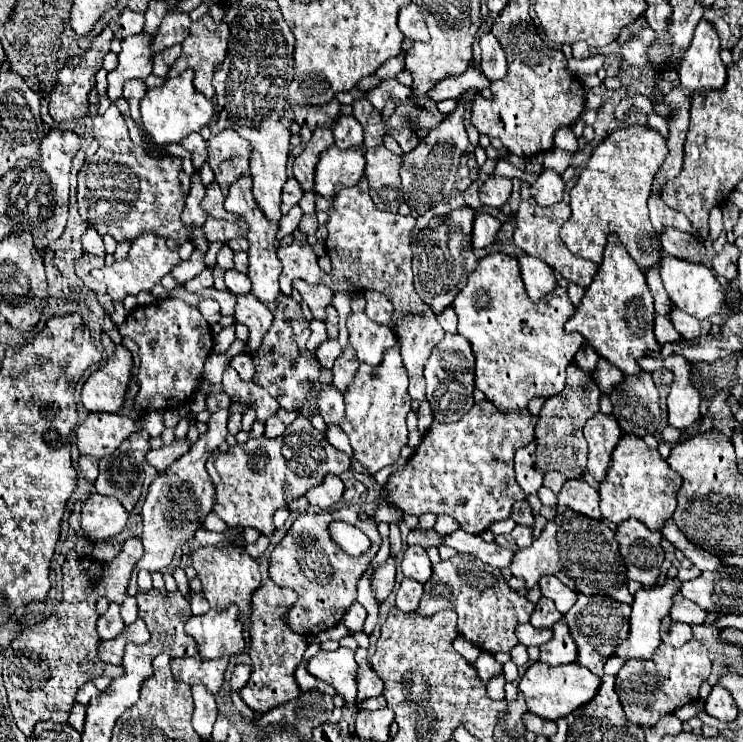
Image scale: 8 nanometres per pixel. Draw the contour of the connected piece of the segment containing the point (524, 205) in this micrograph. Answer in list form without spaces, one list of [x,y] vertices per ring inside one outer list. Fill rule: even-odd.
[[[520,179],[520,181],[521,206],[519,206],[517,214],[515,214],[515,218],[517,218],[517,228],[515,228],[515,234],[513,234],[515,246],[517,246],[519,250],[523,250],[525,254],[531,254],[531,256],[537,256],[537,258],[545,260],[545,262],[547,262],[559,276],[563,276],[565,280],[569,280],[569,282],[573,282],[573,284],[577,284],[577,286],[581,286],[581,288],[587,288],[587,286],[593,282],[593,276],[597,274],[597,264],[573,256],[573,254],[567,250],[567,246],[561,242],[561,238],[559,238],[561,226],[563,226],[563,224],[567,222],[567,218],[571,216],[569,204],[559,202],[559,204],[555,204],[555,206],[551,206],[551,208],[541,208],[541,206],[537,206],[537,204],[531,206],[531,204],[528,203],[531,197],[531,185],[524,180]]]

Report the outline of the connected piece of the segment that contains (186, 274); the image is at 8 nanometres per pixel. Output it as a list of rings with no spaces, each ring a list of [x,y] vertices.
[[[195,248],[195,254],[189,258],[189,260],[185,260],[185,262],[181,262],[171,274],[183,284],[185,280],[189,280],[189,278],[193,278],[193,276],[197,276],[207,268],[207,264],[205,264],[205,260],[201,258],[201,252]]]

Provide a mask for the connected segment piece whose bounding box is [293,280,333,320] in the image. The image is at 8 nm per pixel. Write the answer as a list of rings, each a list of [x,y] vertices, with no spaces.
[[[295,280],[293,288],[297,288],[301,292],[301,298],[307,302],[307,306],[313,312],[313,316],[317,320],[325,320],[325,308],[331,304],[333,292],[327,286],[323,286],[323,284],[311,286],[311,284],[303,282],[303,280]]]

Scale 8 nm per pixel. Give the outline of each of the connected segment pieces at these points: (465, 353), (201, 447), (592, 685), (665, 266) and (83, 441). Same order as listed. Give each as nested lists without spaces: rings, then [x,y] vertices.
[[[445,334],[445,338],[433,348],[429,362],[425,364],[427,402],[437,422],[457,422],[473,406],[473,352],[469,342],[459,334]]]
[[[229,410],[213,412],[207,422],[209,430],[205,434],[199,434],[199,440],[191,446],[191,450],[187,454],[183,454],[173,466],[169,466],[169,470],[165,470],[149,486],[149,492],[147,492],[147,498],[143,504],[143,512],[141,512],[141,516],[143,516],[141,542],[143,542],[145,554],[133,570],[133,580],[137,578],[139,570],[147,570],[147,572],[163,570],[173,560],[175,548],[193,538],[195,530],[201,526],[199,516],[205,518],[213,510],[213,502],[215,502],[213,490],[215,488],[205,470],[205,462],[213,454],[213,450],[221,442],[225,442],[227,418],[229,418]]]
[[[535,662],[529,666],[529,670],[523,674],[519,682],[519,690],[525,694],[529,712],[541,718],[547,718],[547,720],[565,718],[579,706],[585,706],[585,702],[591,702],[593,694],[597,694],[597,686],[601,686],[601,678],[593,674],[589,668],[581,666],[579,662],[561,664],[561,666],[549,666],[545,662]]]
[[[663,256],[659,270],[661,270],[665,290],[667,290],[675,308],[679,308],[679,310],[683,310],[699,320],[705,320],[705,318],[719,312],[723,298],[725,298],[723,288],[719,286],[717,278],[713,276],[713,272],[705,264],[691,264],[691,262],[673,258],[673,256]]]
[[[89,414],[77,428],[77,446],[81,454],[93,458],[107,458],[137,432],[137,424],[123,414]]]

